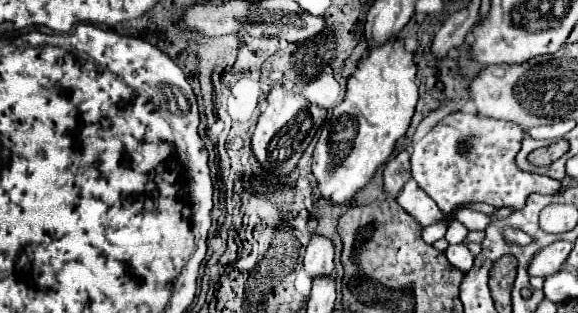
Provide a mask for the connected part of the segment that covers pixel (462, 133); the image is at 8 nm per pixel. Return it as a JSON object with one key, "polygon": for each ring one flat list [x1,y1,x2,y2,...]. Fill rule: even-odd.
{"polygon":[[450,113,426,137,412,143,412,179,436,201,444,215,452,215,456,207,468,201,522,209,530,193,558,193,560,181,520,171,516,165,520,139,524,139,524,129,518,123,482,119,474,113]]}

